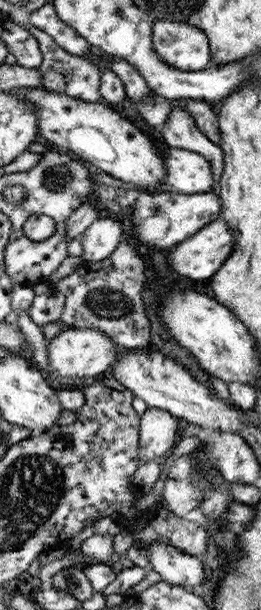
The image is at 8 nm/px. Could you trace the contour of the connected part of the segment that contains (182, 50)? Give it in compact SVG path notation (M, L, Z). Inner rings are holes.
M155 20L152 39L161 60L170 67L195 72L212 63L209 37L190 23Z

